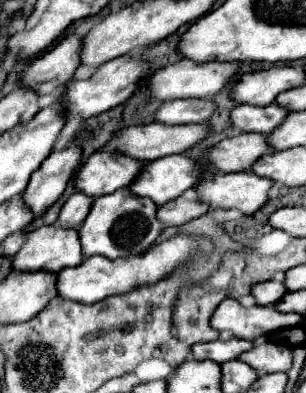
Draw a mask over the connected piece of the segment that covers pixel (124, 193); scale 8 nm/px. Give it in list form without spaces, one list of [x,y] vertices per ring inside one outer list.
[[[120,188],[118,192],[96,198],[88,218],[82,222],[78,230],[84,256],[90,258],[94,254],[100,254],[116,260],[120,256],[142,254],[156,242],[156,238],[164,230],[164,224],[156,218],[156,210],[158,210],[158,204],[154,204],[148,198],[140,200],[140,196],[130,192],[130,188]]]

